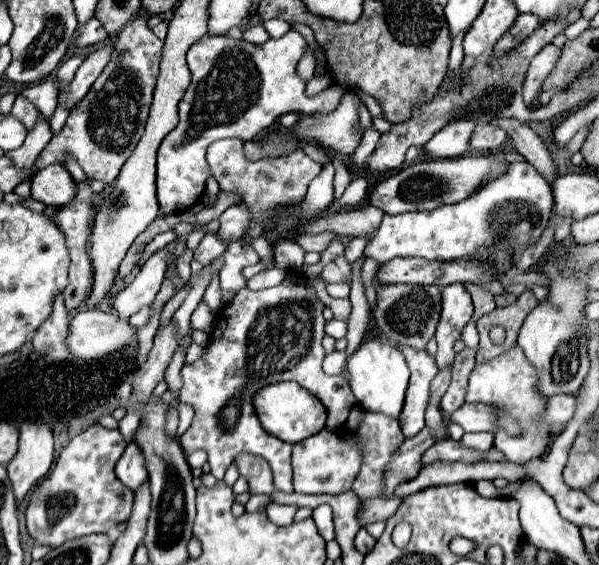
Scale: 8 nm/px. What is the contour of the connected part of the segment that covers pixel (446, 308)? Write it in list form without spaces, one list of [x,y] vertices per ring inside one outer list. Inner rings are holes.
[[[463,284],[445,286],[441,316],[435,332],[435,340],[437,340],[435,362],[439,368],[453,364],[453,358],[455,358],[453,342],[461,336],[461,328],[471,320],[471,314],[473,314],[471,296],[463,288]]]

